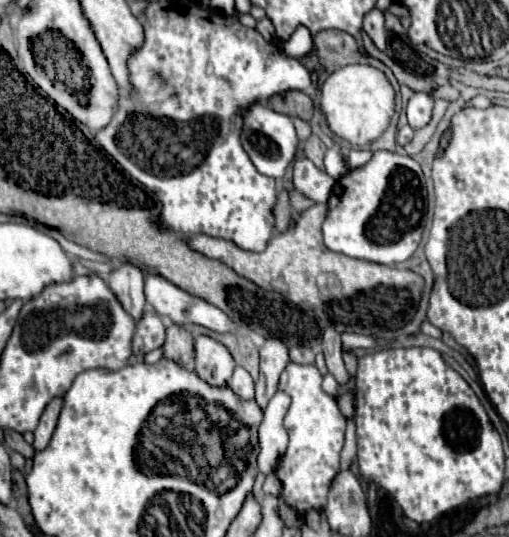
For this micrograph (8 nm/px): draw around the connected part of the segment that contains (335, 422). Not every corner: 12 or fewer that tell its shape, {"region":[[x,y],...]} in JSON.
{"region":[[291,362],[289,446],[275,470],[299,514],[339,472],[345,416],[315,366]]}

